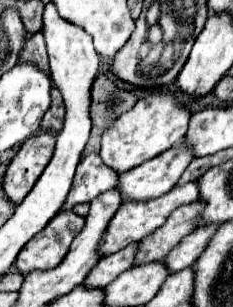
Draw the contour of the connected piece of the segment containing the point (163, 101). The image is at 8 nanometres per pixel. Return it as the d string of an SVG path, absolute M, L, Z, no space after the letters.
M152 91L142 95L142 99L138 99L138 103L126 111L122 117L118 117L118 121L114 121L114 125L110 129L106 129L106 133L102 133L102 149L100 149L100 157L102 161L118 171L130 171L132 167L142 165L148 159L154 159L156 155L164 153L166 149L182 143L186 131L188 131L188 121L190 121L190 113L186 107L182 107L180 103L176 103L176 99L164 91Z

